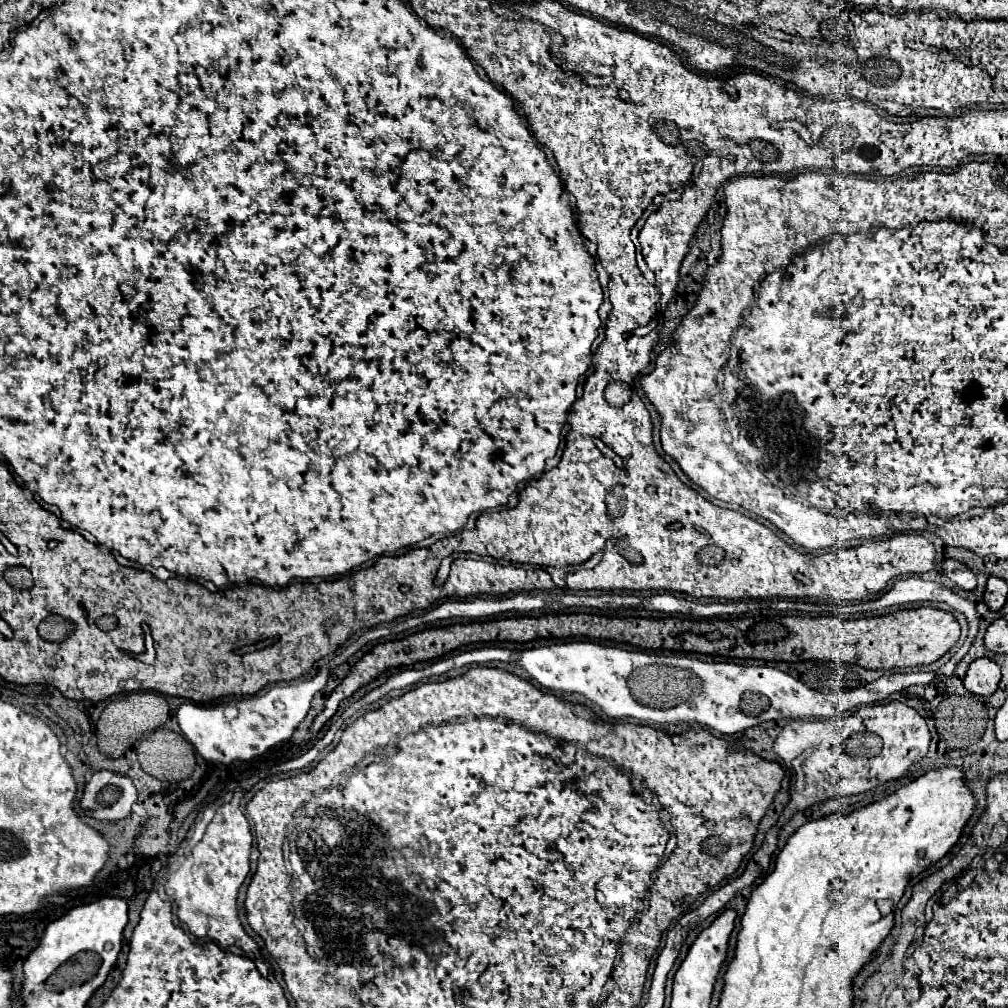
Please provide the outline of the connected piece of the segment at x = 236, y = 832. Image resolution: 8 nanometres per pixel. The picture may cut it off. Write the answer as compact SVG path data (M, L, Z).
M234 799L216 811L212 823L206 827L204 837L196 843L192 853L186 855L178 871L168 877L164 889L166 895L170 895L170 899L178 905L176 915L180 923L184 923L192 935L196 935L198 939L212 939L224 949L236 945L246 953L260 955L254 939L248 937L240 927L238 911L234 911L238 889L250 871L250 849L250 825L238 807L238 799Z

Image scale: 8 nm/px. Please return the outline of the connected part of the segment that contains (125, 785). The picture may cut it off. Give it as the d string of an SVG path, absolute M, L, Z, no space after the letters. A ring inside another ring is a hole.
M98 771L84 787L80 807L98 821L120 821L130 815L136 803L136 787L124 775Z

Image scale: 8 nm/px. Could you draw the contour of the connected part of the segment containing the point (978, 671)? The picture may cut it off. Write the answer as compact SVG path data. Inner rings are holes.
M980 657L970 663L964 677L964 687L974 695L992 695L1000 683L1000 667L990 657Z

